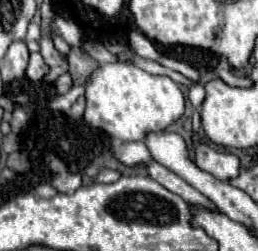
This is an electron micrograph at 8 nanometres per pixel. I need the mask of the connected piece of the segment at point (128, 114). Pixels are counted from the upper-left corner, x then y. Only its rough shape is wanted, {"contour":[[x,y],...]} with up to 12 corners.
{"contour":[[133,64],[85,84],[85,122],[123,142],[185,110],[179,86]]}

